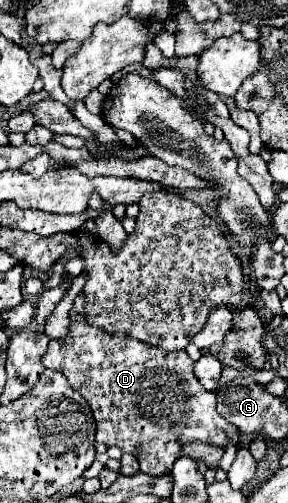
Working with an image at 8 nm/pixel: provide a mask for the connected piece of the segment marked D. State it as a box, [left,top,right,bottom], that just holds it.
[43,294,241,476]

